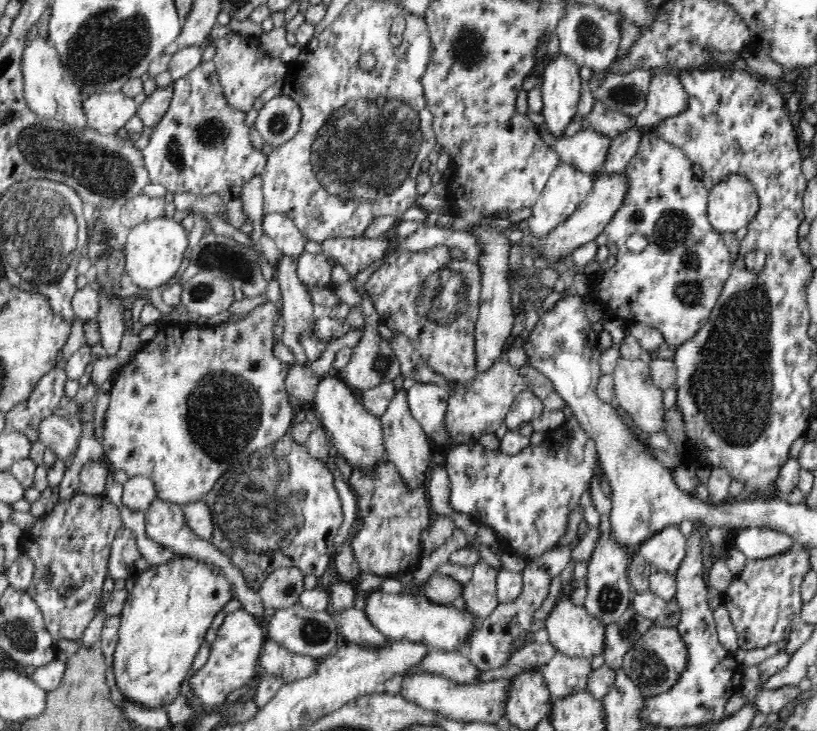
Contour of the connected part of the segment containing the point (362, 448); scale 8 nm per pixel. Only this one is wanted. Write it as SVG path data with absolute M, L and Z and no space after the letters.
M326 376L324 380L319 380L313 409L318 415L318 424L333 440L336 458L343 458L350 466L358 465L366 471L374 464L387 460L381 420L356 400L356 396L350 392L350 388L342 379L336 380L334 376Z

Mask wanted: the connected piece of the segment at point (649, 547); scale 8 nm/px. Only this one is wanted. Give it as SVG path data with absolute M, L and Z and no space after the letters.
M670 524L648 537L635 550L658 571L675 574L686 556L686 536L679 525Z

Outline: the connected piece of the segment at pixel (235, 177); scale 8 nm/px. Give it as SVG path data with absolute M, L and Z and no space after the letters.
M213 61L200 63L196 68L192 69L192 72L186 74L186 76L180 77L178 80L173 81L174 92L172 95L172 100L170 101L170 106L166 111L166 114L158 121L153 131L148 138L148 145L143 150L144 164L146 164L146 169L151 179L152 184L162 184L166 188L168 194L175 194L176 192L188 192L190 195L197 195L198 197L206 197L212 194L218 194L224 199L224 222L232 225L236 229L240 229L241 226L246 222L247 217L243 210L243 202L241 200L242 186L254 178L254 176L259 176L264 170L267 163L267 156L262 153L258 148L252 145L252 140L250 140L250 131L246 125L246 113L238 110L230 105L225 99L222 85L219 81L219 76L216 72L216 67Z

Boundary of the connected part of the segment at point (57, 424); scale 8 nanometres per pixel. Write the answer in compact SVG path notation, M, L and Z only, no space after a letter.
M44 416L37 425L38 440L52 448L60 460L68 460L77 451L81 437L81 421L70 420L70 416Z

